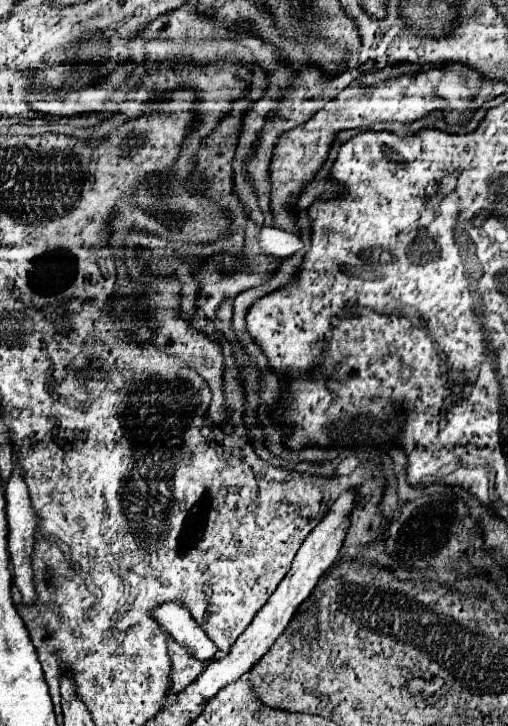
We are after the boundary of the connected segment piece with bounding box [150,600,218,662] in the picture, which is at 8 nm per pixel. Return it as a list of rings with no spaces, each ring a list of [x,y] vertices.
[[[164,602],[150,610],[150,616],[158,622],[158,626],[168,632],[180,646],[184,646],[194,658],[210,662],[216,656],[214,642],[206,636],[206,632],[196,626],[196,620],[192,618],[190,610],[178,602]]]

